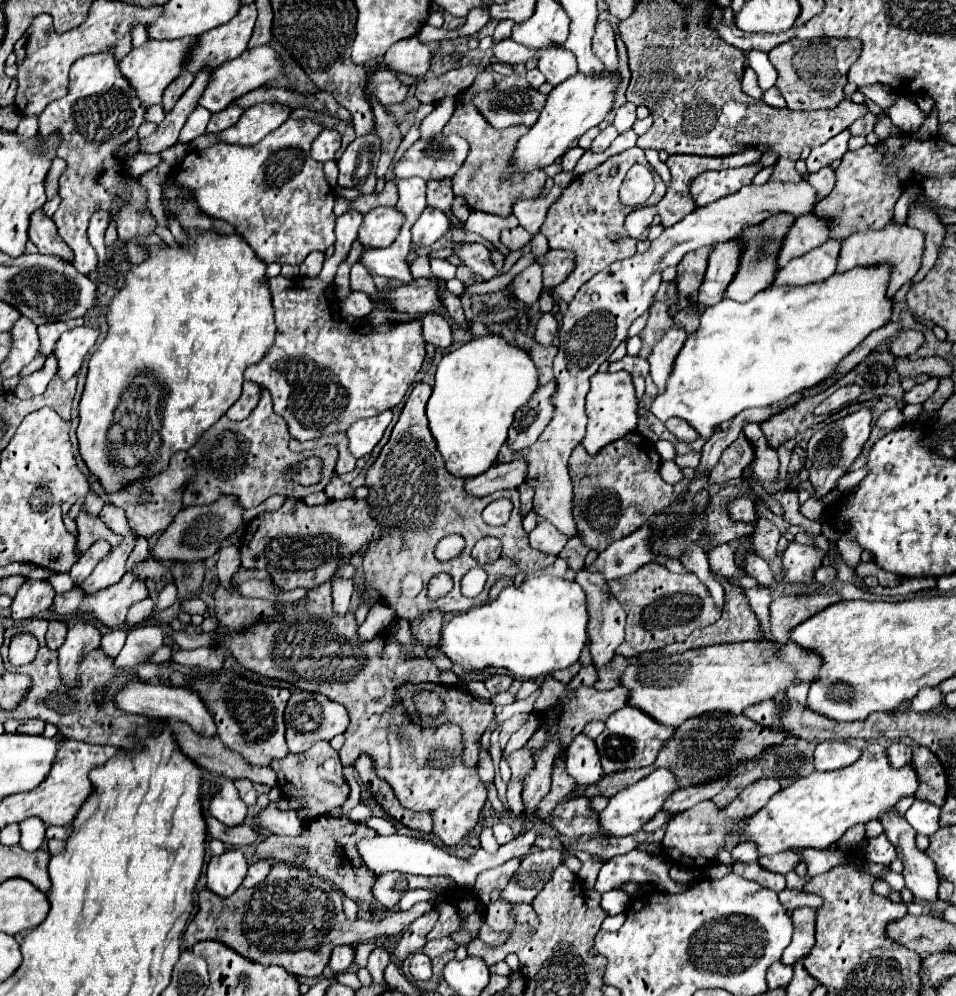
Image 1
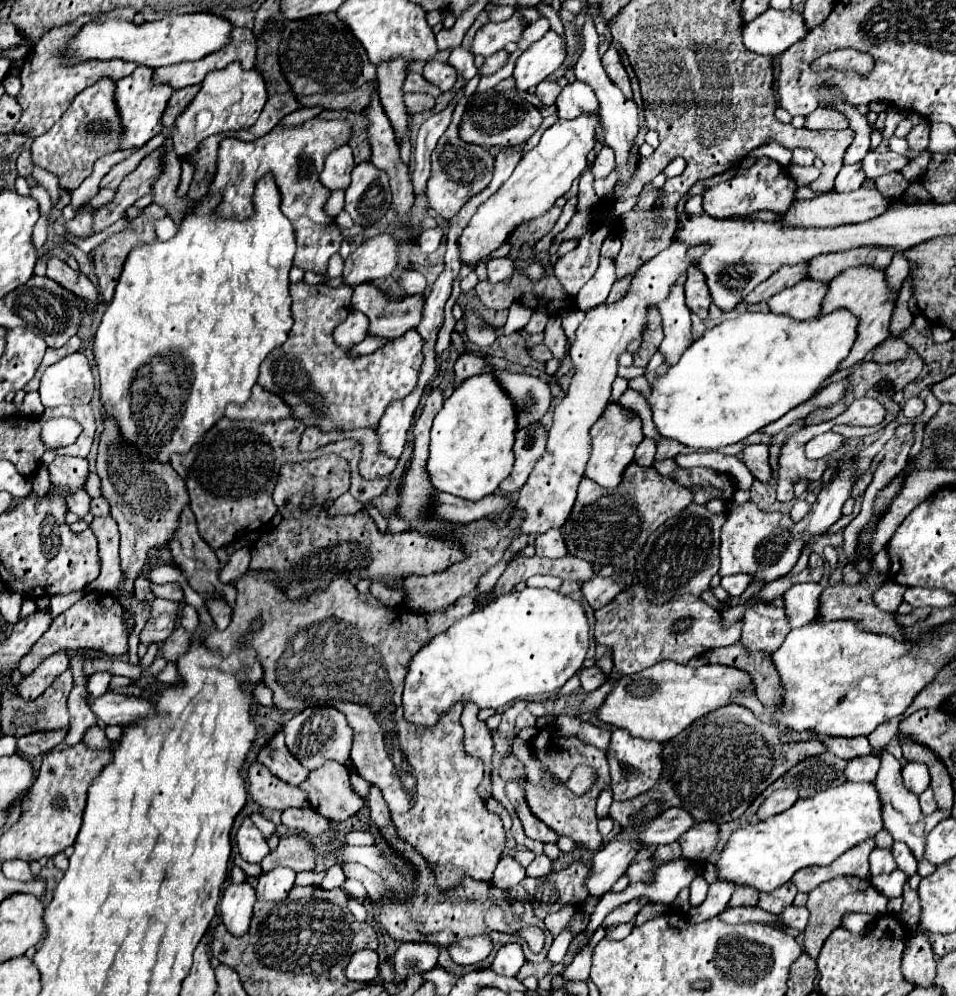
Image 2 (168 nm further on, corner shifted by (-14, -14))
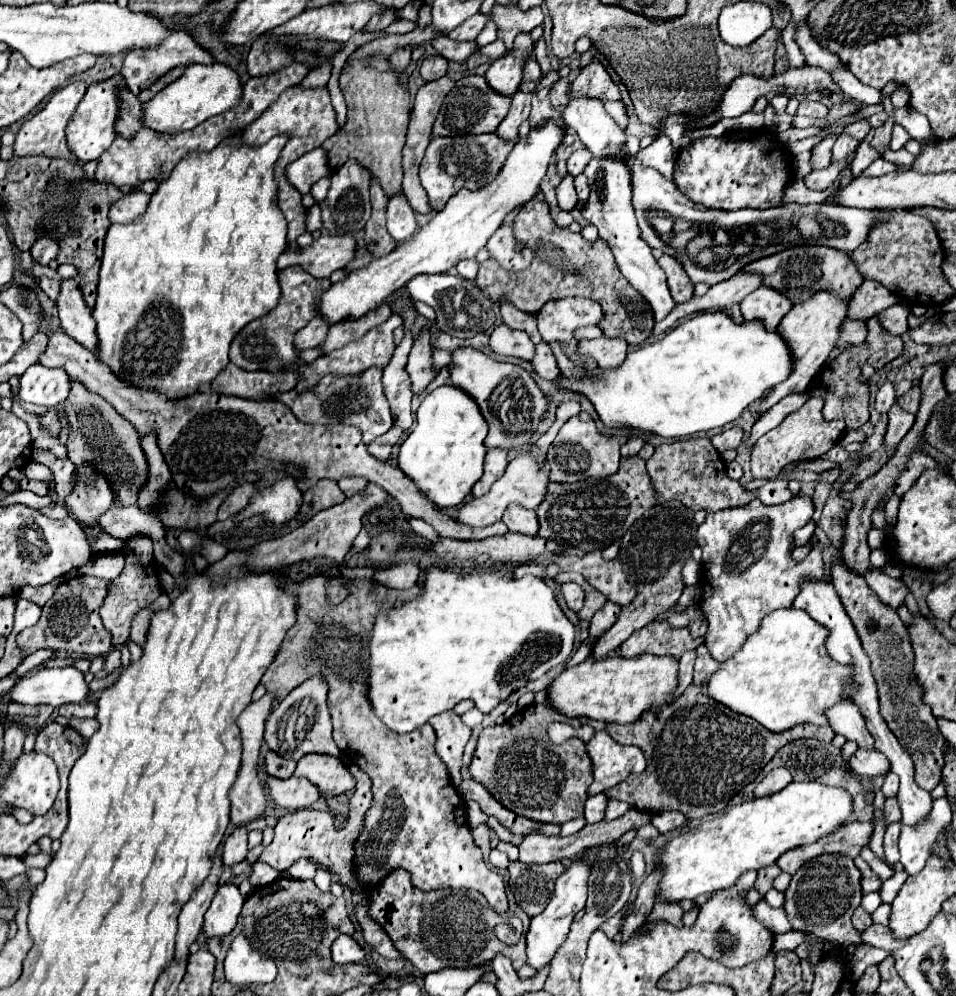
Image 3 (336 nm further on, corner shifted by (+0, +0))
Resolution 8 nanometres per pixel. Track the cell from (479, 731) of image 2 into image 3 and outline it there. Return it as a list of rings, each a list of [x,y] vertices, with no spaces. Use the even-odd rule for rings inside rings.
[[[443,712],[441,716],[435,716],[433,720],[429,720],[429,724],[433,726],[437,734],[437,744],[435,744],[437,754],[447,764],[453,784],[459,784],[461,782],[461,774],[459,774],[461,756],[471,736],[471,728],[465,726],[461,722],[461,716],[457,716],[455,712]]]

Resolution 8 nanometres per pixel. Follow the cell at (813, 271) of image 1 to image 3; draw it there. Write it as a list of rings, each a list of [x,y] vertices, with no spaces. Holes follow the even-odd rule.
[[[759,286],[755,292],[743,298],[739,308],[741,308],[743,320],[747,322],[759,320],[763,322],[765,330],[773,332],[781,322],[781,318],[789,312],[791,304],[789,300],[785,300],[785,296],[781,296],[779,292],[773,292],[773,288]]]

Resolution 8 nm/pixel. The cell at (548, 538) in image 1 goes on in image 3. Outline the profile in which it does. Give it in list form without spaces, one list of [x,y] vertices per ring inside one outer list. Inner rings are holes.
[[[509,504],[509,508],[503,512],[501,520],[505,522],[505,526],[511,532],[521,532],[521,534],[527,534],[527,536],[535,536],[537,534],[535,510],[521,508],[519,504]]]

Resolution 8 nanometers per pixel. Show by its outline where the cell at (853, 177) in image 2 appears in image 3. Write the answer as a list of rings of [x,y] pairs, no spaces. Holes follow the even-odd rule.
[[[839,134],[837,136],[837,142],[833,146],[833,162],[837,160],[843,160],[845,156],[849,156],[853,152],[853,148],[857,146],[857,140],[849,134]]]

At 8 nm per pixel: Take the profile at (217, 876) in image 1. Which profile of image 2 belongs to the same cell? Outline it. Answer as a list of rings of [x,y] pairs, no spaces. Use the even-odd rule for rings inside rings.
[[[249,880],[241,884],[233,882],[227,886],[219,906],[221,906],[221,918],[227,930],[231,930],[231,934],[239,936],[247,932],[253,914],[253,904],[255,904],[255,888]]]

